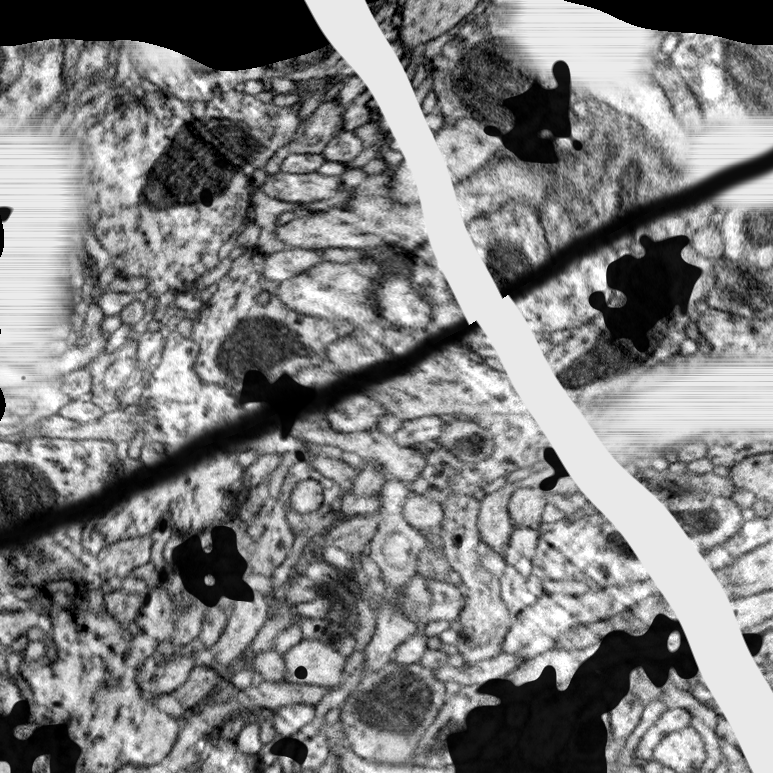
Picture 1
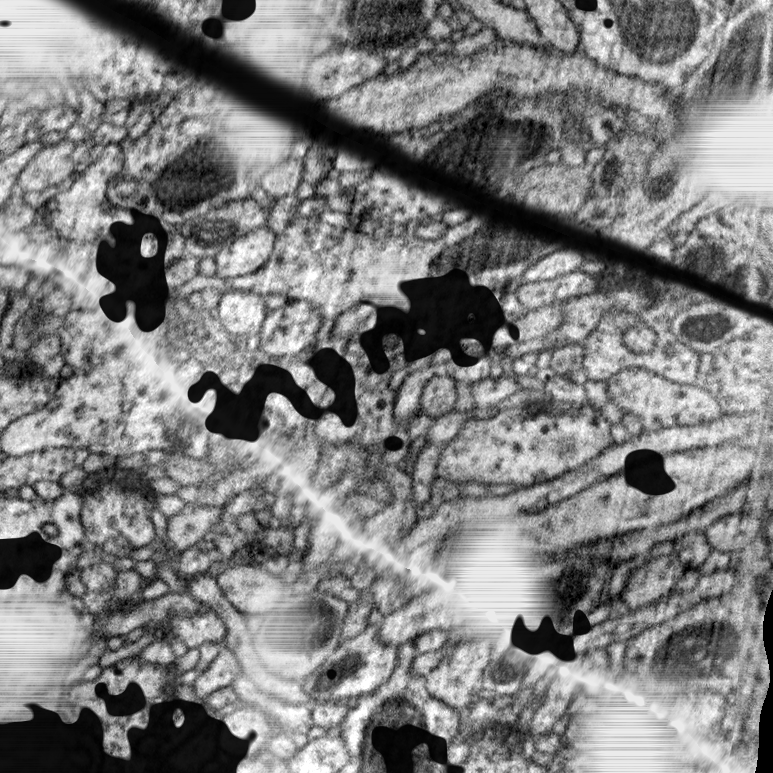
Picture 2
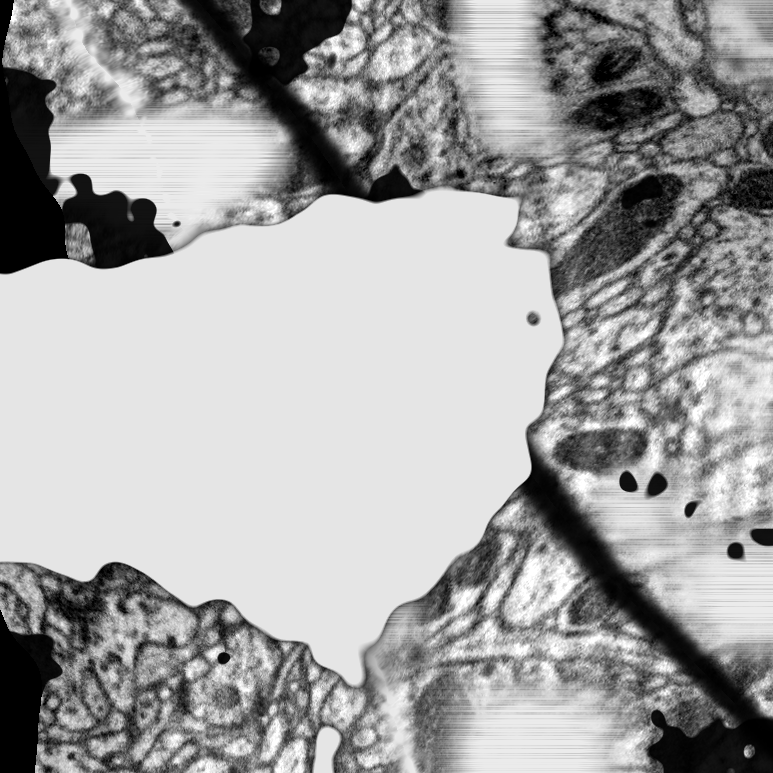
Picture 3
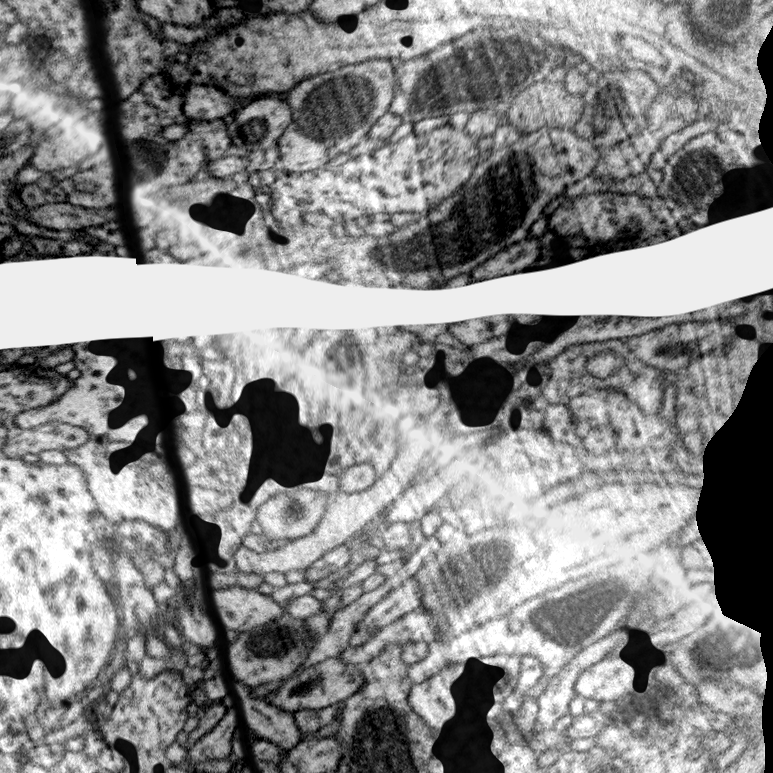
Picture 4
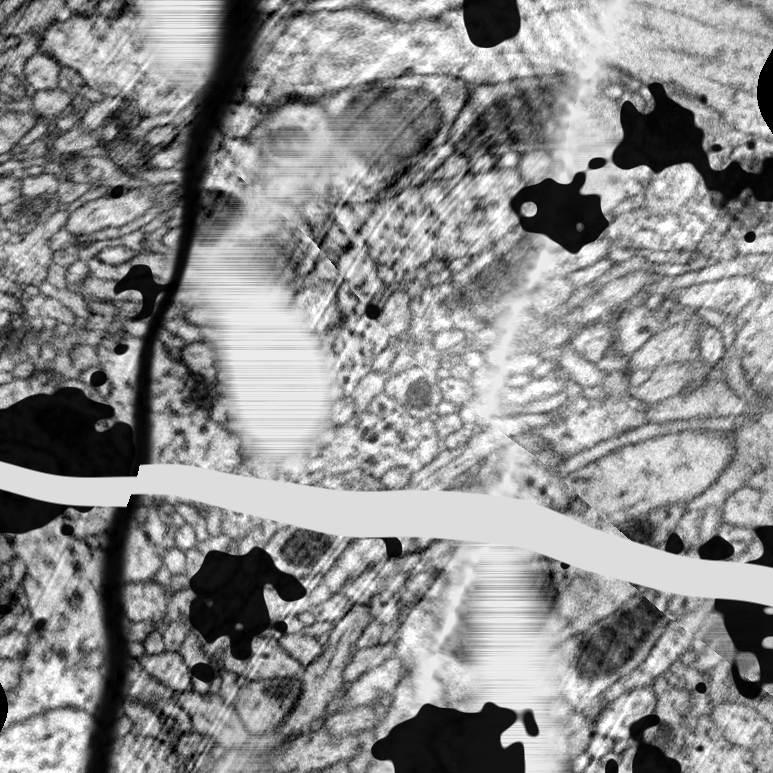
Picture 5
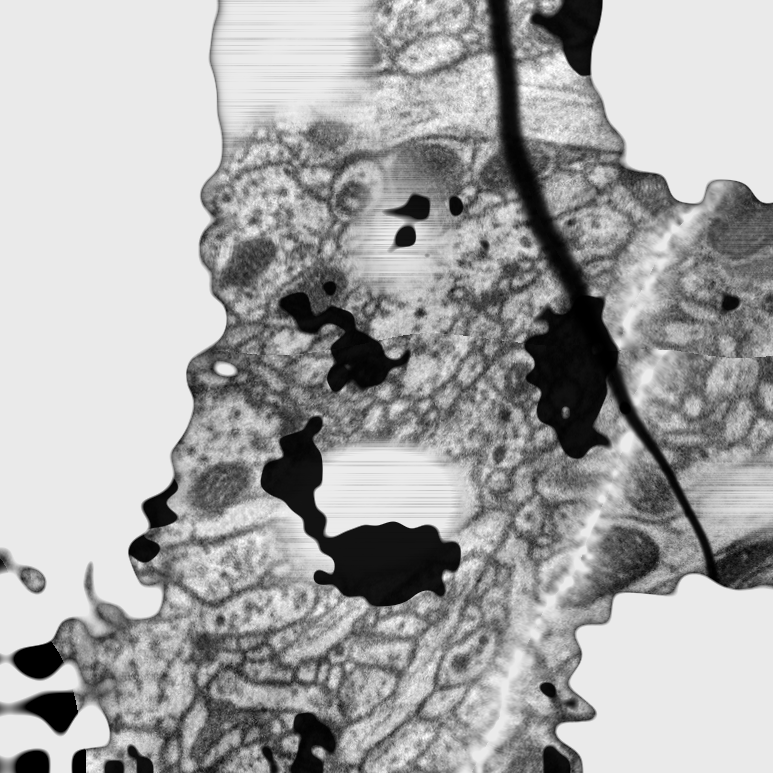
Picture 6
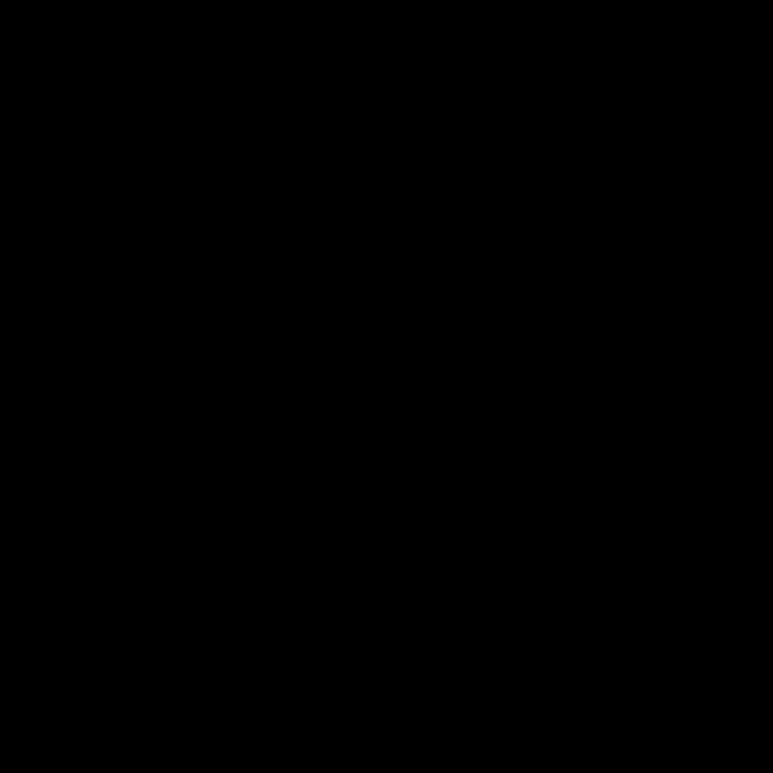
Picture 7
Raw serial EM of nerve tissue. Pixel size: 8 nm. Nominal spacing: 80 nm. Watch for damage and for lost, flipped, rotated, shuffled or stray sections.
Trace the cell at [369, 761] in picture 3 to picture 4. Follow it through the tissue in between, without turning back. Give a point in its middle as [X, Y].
[318, 756]

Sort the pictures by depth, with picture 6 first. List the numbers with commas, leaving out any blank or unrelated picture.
6, 5, 4, 2, 1, 3

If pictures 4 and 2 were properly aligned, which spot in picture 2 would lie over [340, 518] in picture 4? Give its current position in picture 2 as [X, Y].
[329, 467]

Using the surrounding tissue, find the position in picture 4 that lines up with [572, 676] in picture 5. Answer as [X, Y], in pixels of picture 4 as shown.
[540, 637]

